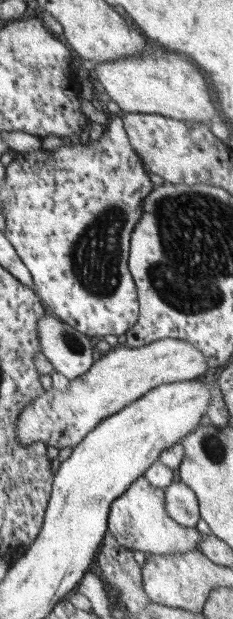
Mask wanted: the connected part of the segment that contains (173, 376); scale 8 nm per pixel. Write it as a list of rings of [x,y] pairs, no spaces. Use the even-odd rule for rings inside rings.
[[[162,338],[135,349],[116,346],[103,353],[101,359],[95,361],[83,376],[70,380],[65,392],[52,387],[25,406],[16,424],[16,439],[24,445],[43,441],[58,449],[75,447],[102,420],[117,414],[157,386],[205,379],[214,371],[201,350],[179,339]]]

